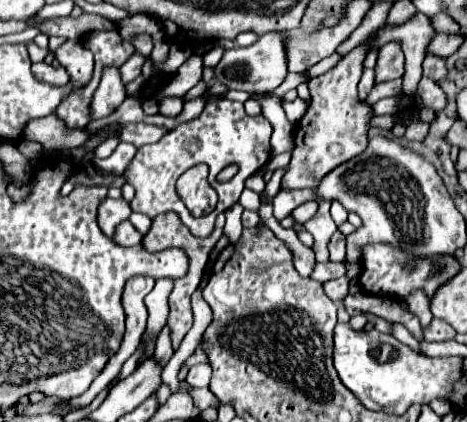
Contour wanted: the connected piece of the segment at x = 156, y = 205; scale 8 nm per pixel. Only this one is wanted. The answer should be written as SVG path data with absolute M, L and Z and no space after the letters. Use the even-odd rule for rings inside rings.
M227 99L207 103L201 117L171 129L155 145L145 145L137 149L131 167L127 167L125 171L127 181L135 187L135 199L131 201L131 207L137 211L145 211L149 217L155 217L157 213L163 211L175 211L193 233L207 235L209 231L213 231L215 217L237 203L241 191L245 189L245 179L255 171L259 171L269 161L271 133L273 133L273 125L269 125L269 121L265 121L263 115L249 117L243 109L243 103L227 101ZM197 163L207 164L208 180L219 195L217 209L213 209L211 215L203 215L203 217L193 217L175 191L177 177ZM225 163L237 163L239 171L229 183L217 183L215 177L225 167Z

